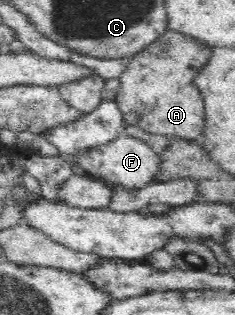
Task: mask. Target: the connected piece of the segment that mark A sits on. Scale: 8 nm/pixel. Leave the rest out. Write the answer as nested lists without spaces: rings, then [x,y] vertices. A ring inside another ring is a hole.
[[[163,33],[139,53],[119,75],[120,87],[116,99],[123,123],[137,126],[153,135],[165,135],[172,139],[181,138],[190,142],[201,141],[203,133],[203,99],[195,93],[193,79],[207,65],[211,51],[191,37],[179,33]]]

